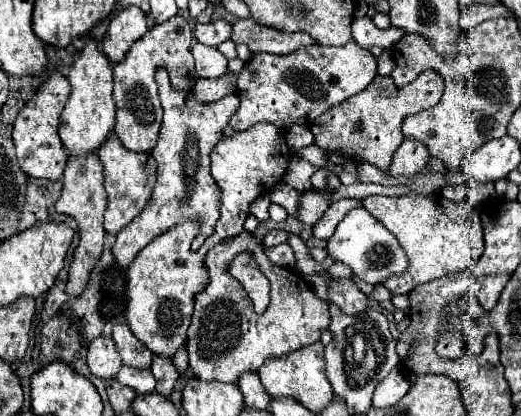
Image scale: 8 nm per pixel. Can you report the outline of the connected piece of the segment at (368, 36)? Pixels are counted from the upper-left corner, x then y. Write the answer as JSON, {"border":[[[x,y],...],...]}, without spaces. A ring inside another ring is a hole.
{"border":[[[363,16],[353,20],[353,42],[361,44],[363,48],[371,48],[371,46],[381,46],[381,48],[391,48],[393,40],[401,38],[405,32],[389,28],[389,30],[379,30],[371,18]]]}

